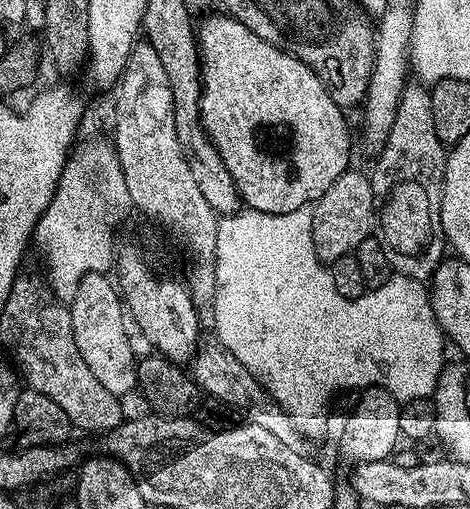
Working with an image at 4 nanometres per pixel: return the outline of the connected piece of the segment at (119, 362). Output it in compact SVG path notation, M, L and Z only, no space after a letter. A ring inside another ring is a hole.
M89 272L84 278L80 278L80 286L76 286L76 294L68 307L72 318L72 338L76 340L76 350L80 350L80 358L84 358L88 370L96 374L96 382L100 382L104 390L119 398L126 398L130 391L135 391L138 370L134 348L130 345L129 334L126 333L124 300L115 281L109 275Z

